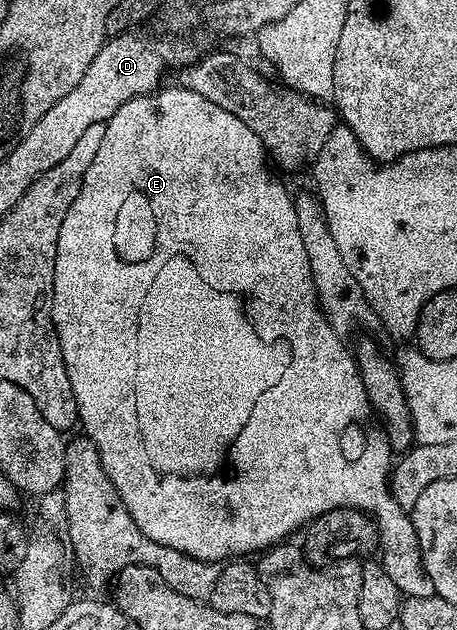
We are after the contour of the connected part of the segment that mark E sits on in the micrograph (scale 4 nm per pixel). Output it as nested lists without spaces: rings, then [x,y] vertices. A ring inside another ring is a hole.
[[[158,88],[152,93],[146,93],[144,97],[136,97],[123,103],[123,107],[119,107],[119,111],[115,111],[115,115],[111,115],[111,119],[105,122],[103,143],[99,147],[99,155],[95,155],[95,163],[91,163],[91,167],[87,167],[87,175],[83,175],[83,187],[79,191],[79,195],[75,195],[75,203],[71,203],[71,211],[67,211],[67,219],[63,219],[63,227],[59,227],[59,243],[55,251],[55,275],[53,276],[53,326],[57,329],[59,347],[63,351],[67,379],[71,379],[71,391],[75,391],[77,420],[80,428],[85,428],[82,429],[84,436],[89,437],[91,443],[95,443],[95,447],[99,451],[99,459],[103,459],[103,471],[107,471],[107,479],[111,479],[119,499],[123,499],[123,507],[127,507],[131,519],[135,519],[135,527],[139,527],[139,531],[143,531],[143,535],[147,535],[147,539],[151,539],[155,543],[163,543],[163,547],[171,547],[175,551],[185,553],[200,561],[225,563],[230,559],[241,559],[249,555],[245,553],[257,555],[262,551],[272,549],[274,545],[282,544],[286,539],[292,538],[289,536],[297,528],[300,530],[302,527],[308,526],[310,521],[327,511],[358,509],[361,513],[370,514],[373,522],[377,524],[379,561],[384,565],[387,575],[391,575],[391,579],[397,584],[398,591],[406,598],[434,596],[433,584],[421,562],[421,548],[415,535],[413,518],[407,512],[406,506],[404,509],[393,498],[391,466],[395,461],[394,450],[391,448],[382,426],[375,420],[373,407],[369,403],[369,396],[365,390],[361,373],[357,369],[354,354],[350,348],[348,351],[341,342],[344,341],[342,334],[336,333],[331,327],[331,323],[327,323],[317,302],[315,283],[311,279],[311,263],[307,263],[307,251],[303,247],[302,237],[299,236],[299,219],[295,219],[294,194],[285,190],[283,182],[273,178],[274,170],[271,168],[265,145],[259,139],[259,135],[255,135],[255,131],[251,131],[251,127],[247,127],[247,123],[243,123],[243,119],[235,119],[235,115],[231,115],[231,111],[223,111],[223,107],[211,103],[211,99],[203,99],[203,95],[195,95],[195,91],[190,89],[165,88]]]

